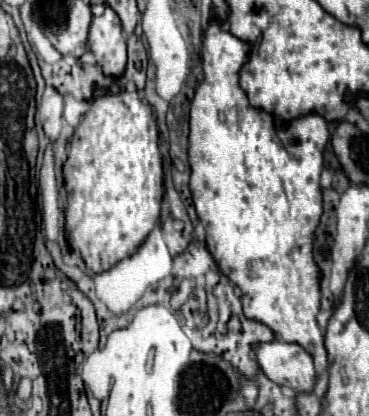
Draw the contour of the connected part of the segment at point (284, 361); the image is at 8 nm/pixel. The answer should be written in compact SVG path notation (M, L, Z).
M271 340L255 344L253 354L263 374L279 386L295 392L311 392L315 386L315 370L311 356L299 344Z

